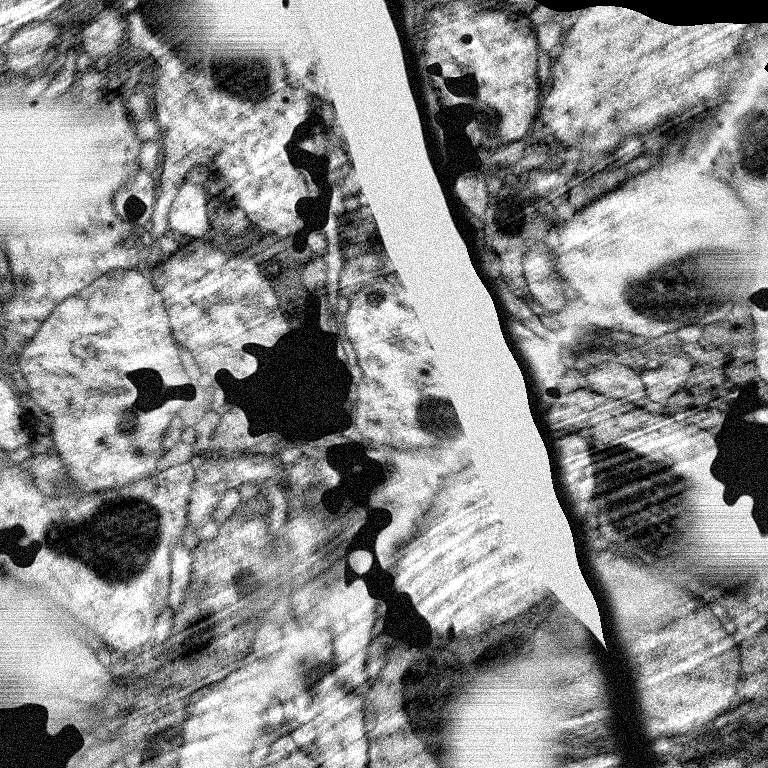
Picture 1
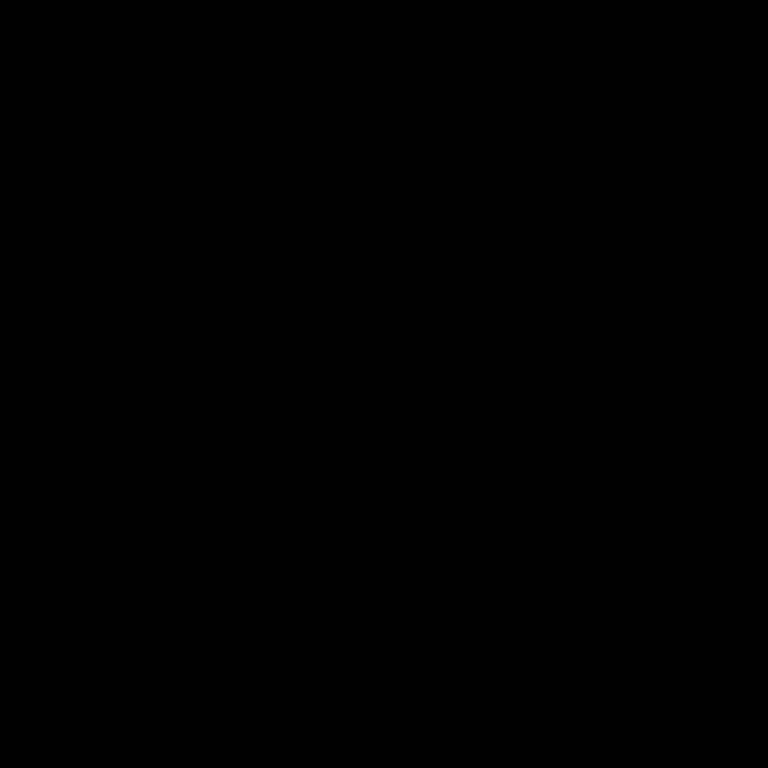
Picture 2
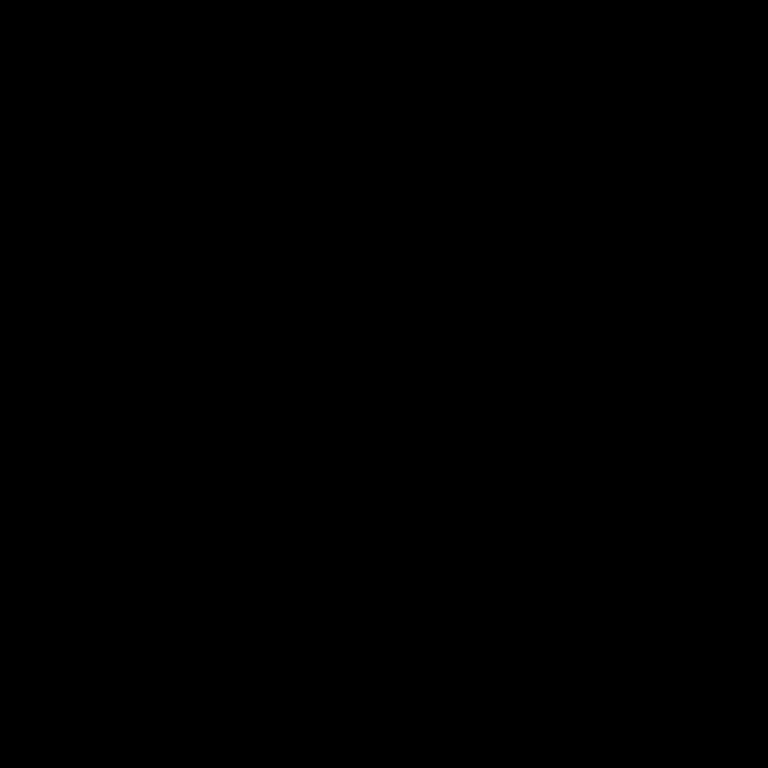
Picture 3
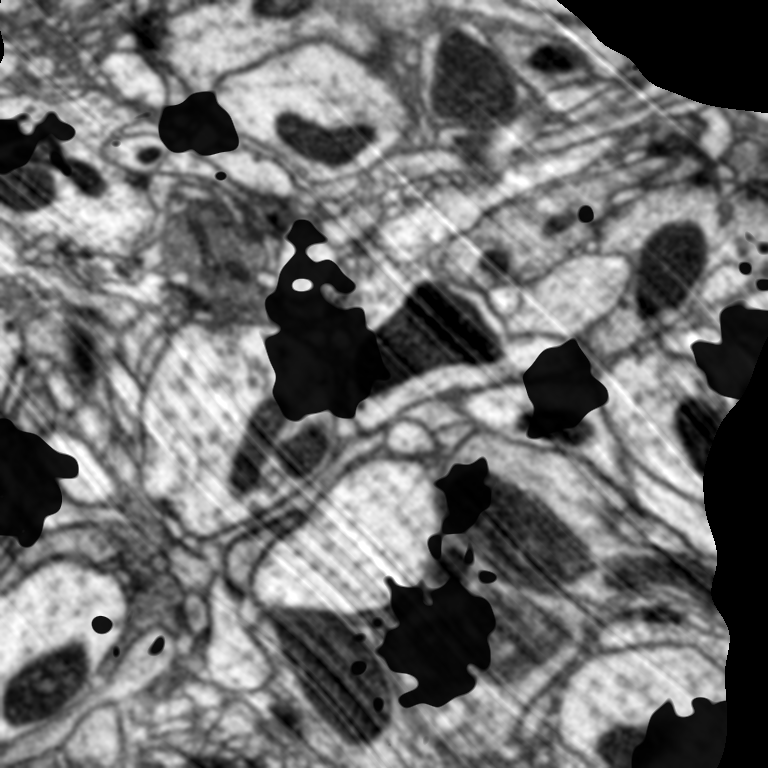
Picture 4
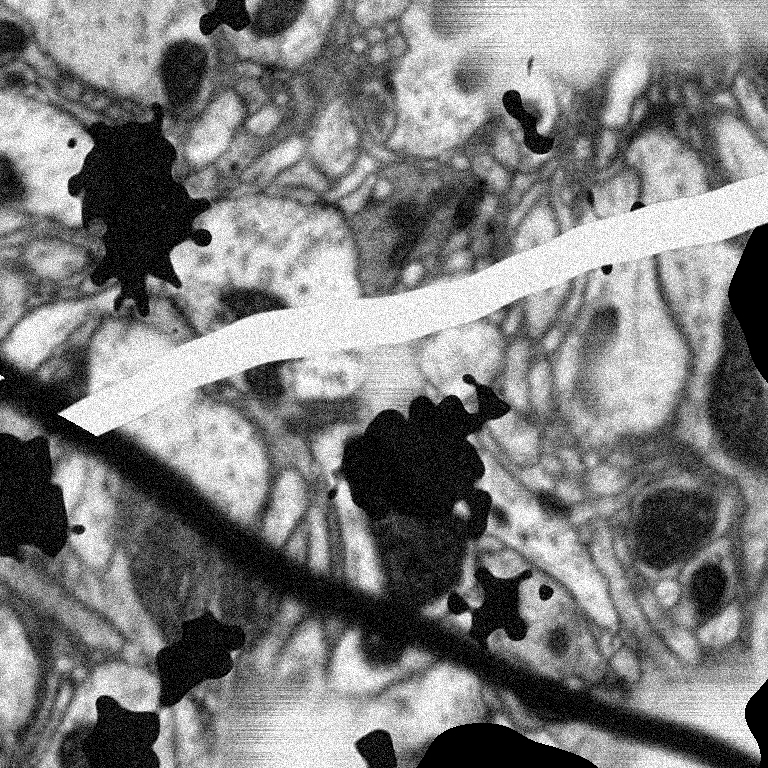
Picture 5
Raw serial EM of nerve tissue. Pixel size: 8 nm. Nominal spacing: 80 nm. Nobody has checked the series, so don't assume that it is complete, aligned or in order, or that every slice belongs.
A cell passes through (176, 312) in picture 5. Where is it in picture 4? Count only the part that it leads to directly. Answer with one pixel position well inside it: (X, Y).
(242, 558)

